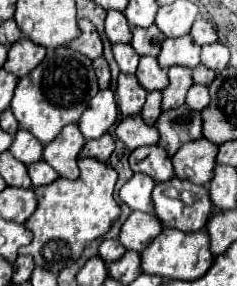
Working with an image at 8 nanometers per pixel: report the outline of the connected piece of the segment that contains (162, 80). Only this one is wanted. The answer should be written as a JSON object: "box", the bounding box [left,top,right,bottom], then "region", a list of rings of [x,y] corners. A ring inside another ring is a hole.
{"box":[137,56,169,92],"region":[[[143,56],[141,58],[139,68],[137,68],[137,80],[147,92],[163,90],[169,84],[167,72],[161,70],[159,64],[157,64],[157,58],[151,58],[151,56]]]}

